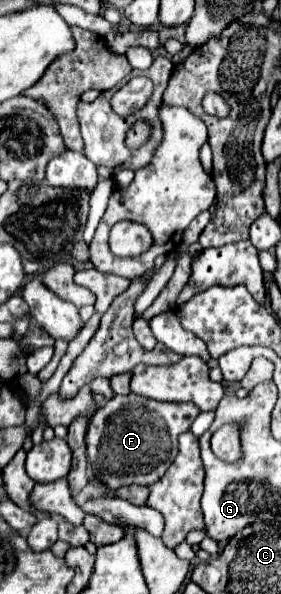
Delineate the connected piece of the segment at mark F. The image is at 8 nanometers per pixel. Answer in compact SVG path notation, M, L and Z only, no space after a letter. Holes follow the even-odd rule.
M137 394L111 398L89 422L89 472L109 488L121 488L129 484L155 484L171 466L177 454L177 436L191 430L197 414L199 412L195 404L161 404L155 400L145 400L145 396ZM157 416L161 416L163 422L157 422Z

